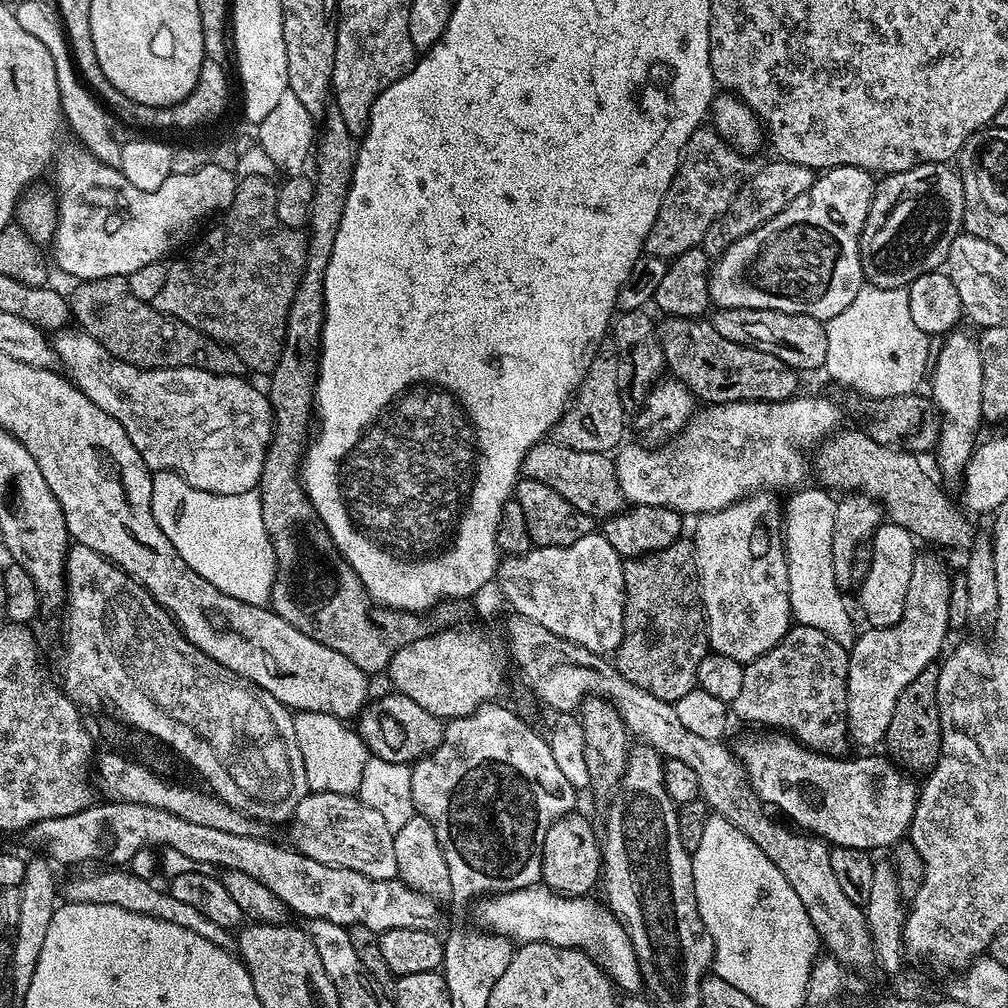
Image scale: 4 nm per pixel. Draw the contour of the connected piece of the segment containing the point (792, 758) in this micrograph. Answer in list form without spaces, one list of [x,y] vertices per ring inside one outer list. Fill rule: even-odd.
[[[772,735],[776,736],[748,736],[745,740],[738,741],[734,744],[736,758],[746,770],[748,781],[760,795],[760,799],[769,805],[777,804],[786,812],[792,812],[792,822],[799,829],[820,837],[832,846],[865,850],[891,849],[892,845],[900,843],[909,835],[912,819],[916,814],[918,784],[912,781],[915,779],[906,774],[901,765],[893,762],[887,755],[836,760],[840,758],[832,754],[821,754],[787,735]]]

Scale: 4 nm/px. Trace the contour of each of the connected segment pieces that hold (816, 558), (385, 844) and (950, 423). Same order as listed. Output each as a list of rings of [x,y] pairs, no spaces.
[[[820,486],[816,488],[797,489],[788,500],[788,505],[783,505],[784,532],[782,543],[784,557],[788,560],[788,589],[790,590],[790,606],[796,624],[814,626],[814,630],[824,630],[826,626],[853,622],[854,616],[848,613],[848,604],[844,601],[845,593],[836,585],[834,578],[834,562],[832,561],[832,547],[834,546],[834,514],[836,513],[837,497],[827,489]]]
[[[309,791],[298,802],[292,826],[292,832],[296,835],[295,847],[303,856],[314,858],[314,862],[358,870],[358,874],[366,874],[370,878],[395,880],[399,877],[398,854],[394,852],[394,832],[386,824],[382,814],[364,804],[359,795]]]
[[[952,330],[943,337],[944,345],[941,346],[937,356],[935,353],[934,367],[930,372],[931,399],[935,407],[940,407],[944,414],[940,441],[936,444],[936,464],[946,475],[956,477],[959,477],[968,465],[968,460],[974,451],[972,434],[980,424],[982,425],[982,386],[984,385],[981,341],[968,332],[960,331]]]

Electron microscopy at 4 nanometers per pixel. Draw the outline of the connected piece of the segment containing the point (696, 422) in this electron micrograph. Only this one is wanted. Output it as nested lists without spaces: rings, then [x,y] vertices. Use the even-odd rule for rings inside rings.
[[[732,400],[703,410],[680,432],[680,445],[674,442],[650,447],[636,442],[636,445],[625,443],[619,447],[614,458],[616,477],[627,503],[662,505],[686,516],[701,516],[728,508],[754,491],[790,490],[804,482],[805,451],[797,447],[793,443],[794,436],[772,418],[772,401]],[[743,443],[744,458],[732,454]]]

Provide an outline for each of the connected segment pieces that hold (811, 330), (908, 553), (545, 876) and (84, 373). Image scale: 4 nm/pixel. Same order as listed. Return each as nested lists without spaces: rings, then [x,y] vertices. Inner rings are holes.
[[[716,308],[711,313],[710,322],[714,330],[722,334],[722,338],[730,338],[730,342],[739,344],[749,343],[763,352],[774,354],[774,358],[786,362],[791,368],[801,373],[808,372],[811,368],[818,368],[818,370],[824,368],[826,330],[823,320],[815,320],[806,314],[762,310],[761,308]]]
[[[892,520],[881,523],[875,529],[870,540],[873,548],[872,562],[869,572],[860,582],[860,602],[867,613],[869,620],[867,623],[871,627],[895,626],[901,620],[914,562],[918,555],[918,549],[914,544],[916,544],[914,534]]]
[[[573,810],[567,816],[558,818],[546,830],[544,843],[544,857],[542,858],[542,880],[548,887],[560,893],[561,896],[588,896],[591,888],[601,883],[602,880],[602,844],[598,839],[598,828],[591,824],[584,816],[579,816],[579,811]]]
[[[72,326],[57,331],[50,341],[53,348],[55,348],[59,367],[66,373],[68,379],[77,388],[84,391],[86,398],[90,398],[90,402],[94,402],[94,406],[102,406],[102,410],[106,410],[106,414],[110,414],[110,418],[114,418],[119,422],[122,430],[126,430],[130,442],[134,442],[134,450],[138,450],[138,454],[144,460],[144,465],[149,470],[177,472],[178,475],[184,477],[184,480],[190,486],[194,486],[198,490],[217,492],[218,494],[242,494],[243,492],[253,491],[259,485],[263,460],[266,458],[268,444],[272,438],[272,410],[271,402],[268,400],[267,395],[261,389],[259,392],[254,385],[247,384],[249,382],[247,379],[238,376],[219,376],[197,368],[139,368],[133,364],[126,363],[125,360],[120,360],[117,356],[110,355],[106,350],[106,346],[99,344],[90,333],[77,330]]]

